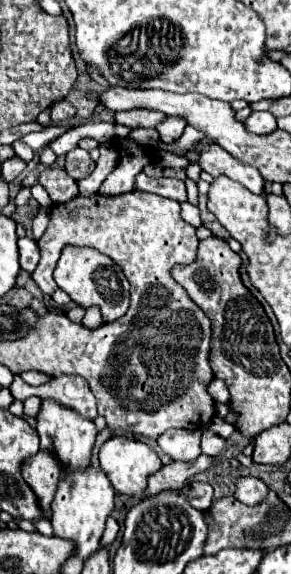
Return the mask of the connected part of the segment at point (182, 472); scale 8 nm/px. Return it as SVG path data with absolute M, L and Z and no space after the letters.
M198 456L194 462L170 462L166 466L162 466L158 472L154 472L148 478L148 486L144 490L146 496L154 496L158 492L164 490L182 490L182 484L186 484L186 480L202 470L206 470L208 466L212 466L212 458L210 456Z

